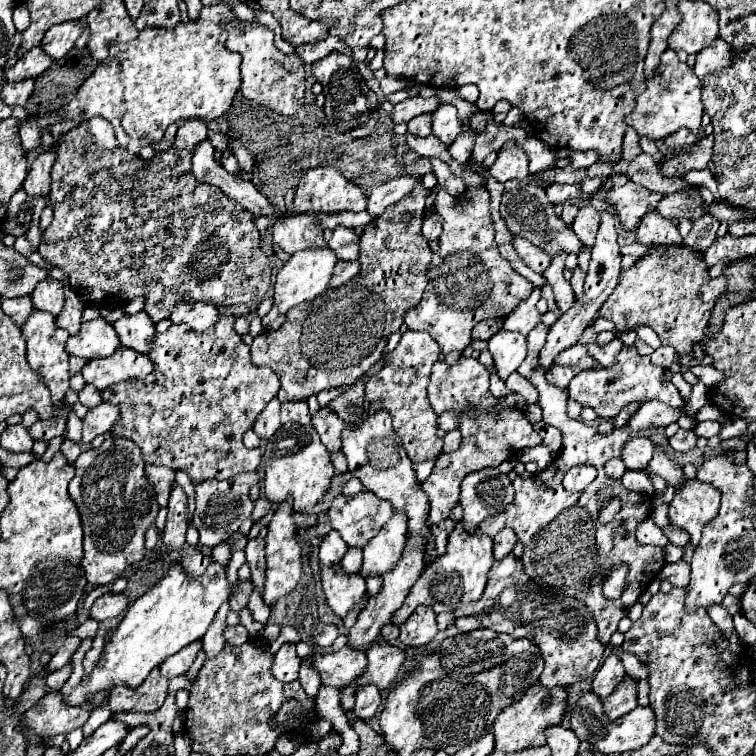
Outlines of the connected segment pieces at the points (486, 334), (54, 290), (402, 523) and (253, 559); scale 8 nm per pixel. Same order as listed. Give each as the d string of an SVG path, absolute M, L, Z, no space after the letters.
M488 318L484 322L478 322L472 330L472 338L474 340L490 340L496 332L502 330L502 318Z
M44 278L42 282L36 284L34 292L32 292L32 302L34 308L42 310L42 312L50 312L52 316L58 316L60 310L64 308L64 286L62 282L54 280L54 278Z
M396 512L388 524L364 546L364 564L360 576L388 572L400 558L408 532L408 516L406 512Z
M254 538L246 546L246 560L248 560L250 568L252 568L252 584L256 586L260 596L264 594L262 590L264 590L264 572L266 572L264 546L266 546L266 542L262 538Z

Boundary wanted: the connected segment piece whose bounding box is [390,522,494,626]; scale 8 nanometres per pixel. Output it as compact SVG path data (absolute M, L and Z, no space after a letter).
M458 522L456 528L452 530L450 538L448 538L448 550L446 550L446 554L438 560L438 566L440 566L446 574L452 574L452 584L450 584L450 586L428 584L428 588L426 588L426 592L436 592L436 590L440 590L440 588L450 588L450 596L446 596L444 600L408 600L408 596L406 596L404 604L396 610L396 614L392 616L390 622L392 622L392 624L398 624L398 626L404 624L406 618L414 612L414 608L420 606L420 604L428 604L428 606L434 608L436 614L440 614L440 612L452 612L452 610L460 608L462 604L468 604L468 602L478 600L478 598L482 596L482 592L484 592L486 576L488 576L492 564L494 564L492 538L486 536L486 534L482 534L480 530L474 532L474 534L468 534L468 532L462 528L462 524Z

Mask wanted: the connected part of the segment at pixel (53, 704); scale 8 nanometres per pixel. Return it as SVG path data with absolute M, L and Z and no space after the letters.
M48 692L34 708L26 712L26 728L40 738L68 734L88 720L88 710L64 704L60 692Z

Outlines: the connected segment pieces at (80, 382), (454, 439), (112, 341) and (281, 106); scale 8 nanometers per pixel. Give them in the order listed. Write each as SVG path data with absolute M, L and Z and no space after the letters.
M72 358L72 366L70 366L70 388L74 390L74 392L80 392L82 388L84 388L84 378L82 378L82 374L80 374L80 368L82 368L82 360L78 360L76 358L76 366L74 366L74 358Z
M452 430L444 436L444 452L454 452L460 446L460 430Z
M104 318L84 322L80 330L68 338L66 352L86 360L108 358L120 346L116 330Z
M244 22L246 28L236 28L236 24L226 24L228 28L228 50L238 52L242 56L242 88L240 94L248 100L254 100L276 114L292 116L304 106L304 90L306 90L306 72L300 56L286 56L274 46L274 34L256 22Z

